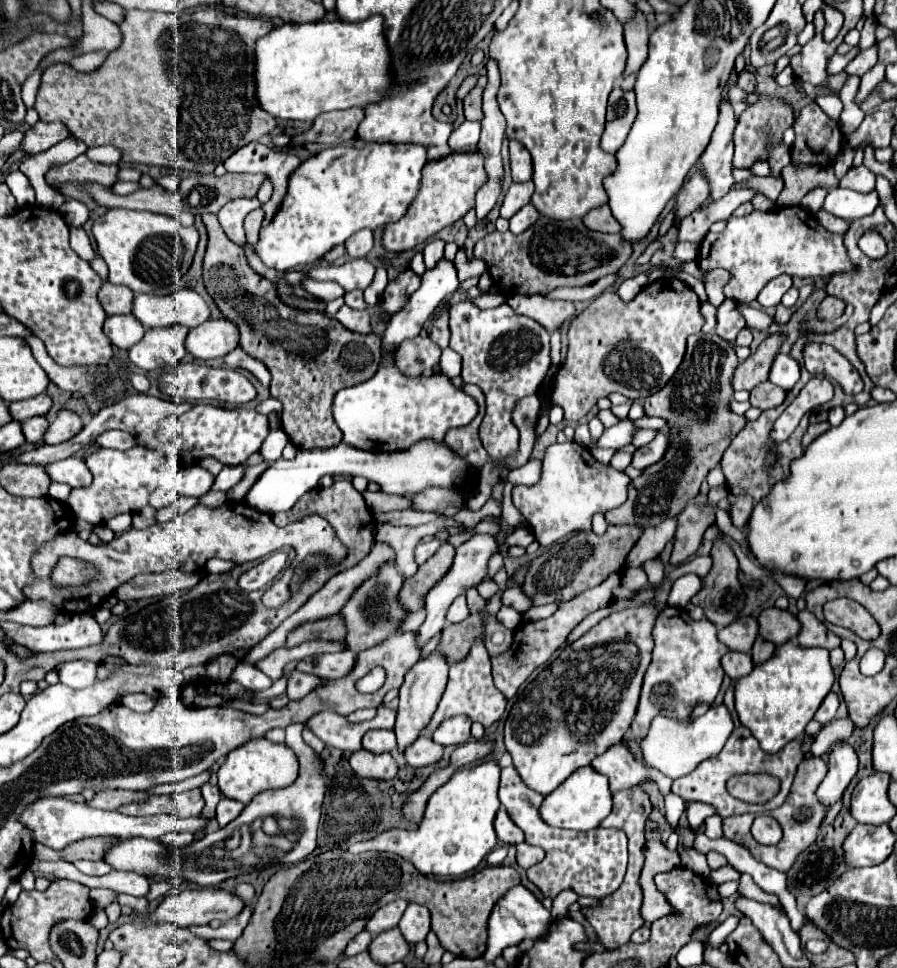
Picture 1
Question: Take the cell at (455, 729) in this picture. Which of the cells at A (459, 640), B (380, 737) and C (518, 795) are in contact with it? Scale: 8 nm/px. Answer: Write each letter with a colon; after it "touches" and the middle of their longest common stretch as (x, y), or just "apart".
A: apart
B: apart
C: apart

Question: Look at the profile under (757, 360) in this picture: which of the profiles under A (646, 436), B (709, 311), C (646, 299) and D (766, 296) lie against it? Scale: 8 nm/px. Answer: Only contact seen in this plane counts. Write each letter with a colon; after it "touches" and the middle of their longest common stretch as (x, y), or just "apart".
A: apart
B: apart
C: apart
D: apart

